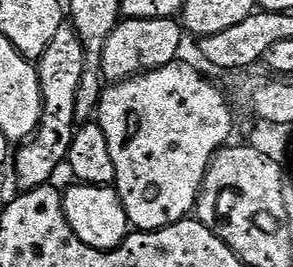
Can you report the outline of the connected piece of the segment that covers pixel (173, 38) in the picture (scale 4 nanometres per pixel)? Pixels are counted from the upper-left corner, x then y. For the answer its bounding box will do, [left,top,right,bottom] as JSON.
[100,18,186,81]

